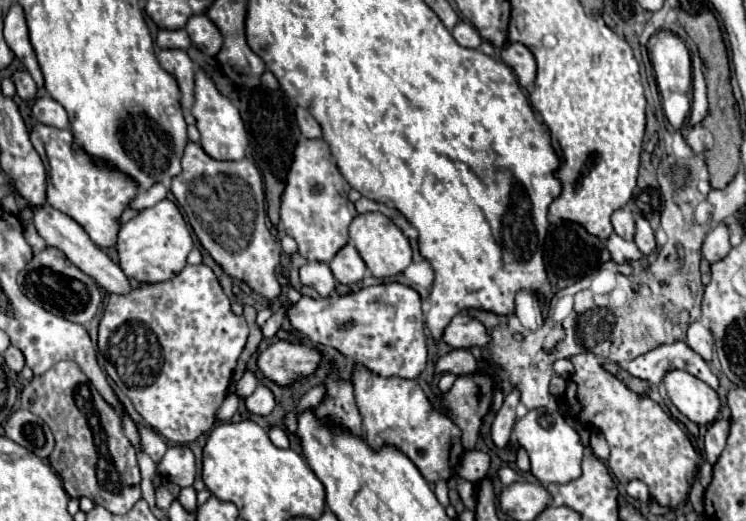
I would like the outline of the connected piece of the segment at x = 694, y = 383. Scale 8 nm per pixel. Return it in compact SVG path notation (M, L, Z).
M671 369L663 377L663 385L671 403L693 423L707 425L717 419L719 415L717 393L691 373Z

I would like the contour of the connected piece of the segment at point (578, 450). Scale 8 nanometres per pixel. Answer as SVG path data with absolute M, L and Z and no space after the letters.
M551 401L549 407L531 409L527 415L519 417L513 425L513 435L517 437L519 445L527 451L531 459L531 473L541 483L567 483L579 477L581 473L581 459L583 459L583 443L573 427L569 427L559 413L557 405Z

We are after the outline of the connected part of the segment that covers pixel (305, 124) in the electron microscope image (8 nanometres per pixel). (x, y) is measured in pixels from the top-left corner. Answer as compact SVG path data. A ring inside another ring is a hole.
M297 107L295 109L295 119L297 119L297 125L299 125L303 137L307 137L307 139L321 137L321 127L319 127L319 123L315 121L315 117L307 109Z

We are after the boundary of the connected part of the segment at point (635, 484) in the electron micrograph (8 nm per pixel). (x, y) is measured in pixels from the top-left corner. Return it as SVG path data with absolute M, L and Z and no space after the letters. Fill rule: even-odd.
M631 481L625 487L625 491L627 491L627 495L631 495L633 499L639 499L641 503L649 501L649 489L647 489L647 485L643 485L643 481Z

